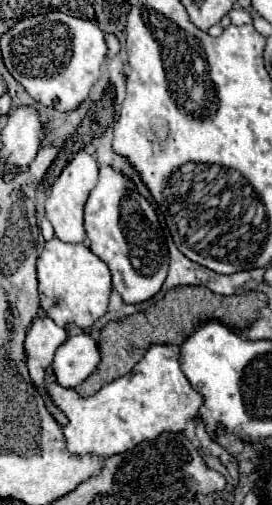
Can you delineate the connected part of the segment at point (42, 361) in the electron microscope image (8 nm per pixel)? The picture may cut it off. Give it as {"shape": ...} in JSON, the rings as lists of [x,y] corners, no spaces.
{"shape":[[[37,318],[31,324],[27,338],[25,338],[25,364],[29,370],[29,378],[35,384],[35,388],[39,390],[39,394],[45,398],[47,410],[61,426],[67,424],[67,416],[49,398],[47,384],[45,384],[45,370],[51,366],[55,350],[65,340],[67,340],[67,332],[63,328],[59,328],[51,318]]]}

